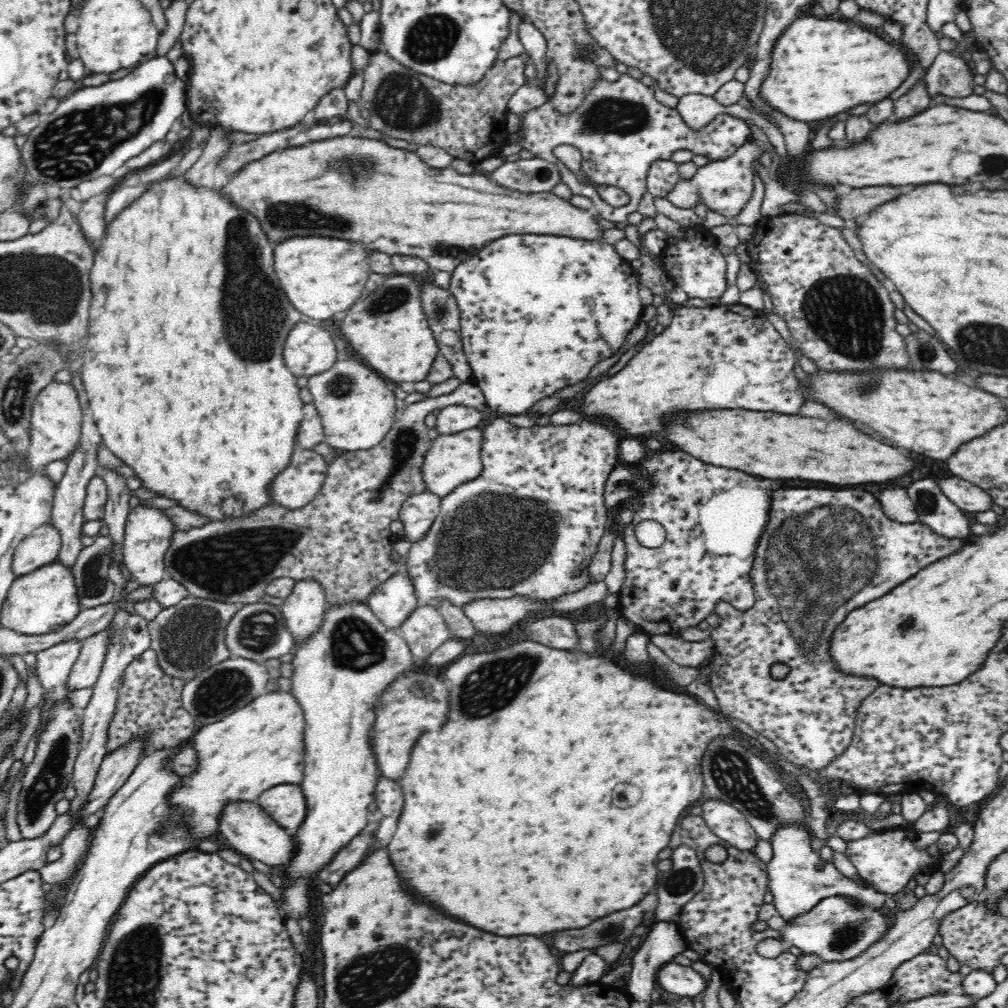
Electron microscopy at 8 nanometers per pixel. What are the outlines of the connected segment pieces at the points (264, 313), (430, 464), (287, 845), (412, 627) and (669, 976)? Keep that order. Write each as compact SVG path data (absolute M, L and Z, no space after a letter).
M168 174L162 179L152 182L146 192L142 193L135 201L131 202L124 210L120 211L118 216L114 216L107 224L106 232L104 238L100 239L96 245L95 256L93 259L92 268L90 270L90 292L92 293L90 299L89 308L89 320L88 324L88 338L86 338L86 345L84 346L84 362L82 362L82 378L85 392L88 395L89 408L92 408L94 412L94 418L97 424L97 430L100 430L102 434L102 440L104 445L108 447L109 451L112 451L117 459L121 459L126 462L126 465L134 469L136 477L140 477L140 480L144 483L144 487L148 490L153 490L154 492L162 495L172 500L177 500L180 506L188 510L193 510L202 516L207 516L212 518L214 521L224 521L225 519L236 518L238 516L244 516L250 514L250 512L264 507L270 503L271 498L269 498L269 487L275 480L277 475L282 473L290 463L290 456L294 450L294 444L296 444L296 432L298 432L298 426L300 426L300 421L304 416L303 403L300 399L299 388L296 385L297 376L294 376L288 368L284 368L284 360L282 360L282 348L284 348L284 340L290 332L290 329L296 322L302 320L302 314L290 306L288 298L280 298L284 296L284 290L280 286L278 276L274 274L274 268L272 268L272 244L268 242L262 226L260 226L260 220L256 216L250 216L250 214L244 214L242 208L236 208L232 201L224 200L224 194L220 192L208 192L210 188L204 188L200 186L198 188L195 184L191 184L185 175L181 176L171 176Z
M482 426L454 434L440 434L432 440L432 446L426 452L422 464L422 479L427 491L436 494L442 500L462 484L475 480L483 470L480 446L482 446Z
M240 802L240 804L224 804L220 818L218 818L218 830L228 840L228 844L234 850L247 857L249 860L260 860L269 867L286 864L292 856L294 842L288 830L280 828L274 819L270 818L256 802Z
M430 605L416 607L398 630L419 662L428 658L428 654L440 644L452 640L453 636L440 611Z
M667 963L659 969L656 978L657 988L662 988L677 996L698 996L706 988L706 980L691 966Z

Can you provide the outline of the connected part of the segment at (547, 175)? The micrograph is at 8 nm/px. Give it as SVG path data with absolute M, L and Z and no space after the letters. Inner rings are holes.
M538 157L506 161L490 179L500 186L525 193L550 192L563 182L558 167Z

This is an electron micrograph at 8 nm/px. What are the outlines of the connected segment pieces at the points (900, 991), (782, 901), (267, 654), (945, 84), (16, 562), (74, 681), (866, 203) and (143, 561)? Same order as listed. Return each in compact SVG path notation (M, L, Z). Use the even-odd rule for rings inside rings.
M922 953L894 972L892 981L882 991L886 996L905 996L909 1000L922 998L937 991L962 992L959 974L950 974L947 962L934 954Z
M788 822L774 830L770 843L772 858L767 862L767 877L769 892L773 896L773 904L778 914L786 921L812 910L822 899L844 894L862 900L872 908L882 908L891 898L887 893L881 893L874 888L865 889L856 881L849 879L840 869L836 868L833 859L824 860L819 851L812 848L813 836L810 828L802 822Z
M258 602L241 608L227 624L225 643L234 656L257 663L280 658L293 651L294 637L289 633L280 606Z
M940 52L924 75L930 100L939 95L946 98L964 98L972 94L974 74L964 59Z
M49 523L36 528L24 541L18 543L11 564L15 577L28 575L58 559L61 537Z
M104 628L84 638L80 654L68 675L67 687L71 690L93 688L104 666L105 654L111 645L115 628Z
M892 186L853 188L850 194L839 199L837 215L850 225L854 219L863 219L872 208L878 208L880 204L894 200L900 194L902 190L892 188Z
M139 504L129 512L125 525L122 557L126 563L126 568L132 572L133 578L136 578L141 585L156 584L166 577L165 554L168 552L171 543L174 542L172 541L172 536L176 532L178 532L176 525L170 521L164 509Z

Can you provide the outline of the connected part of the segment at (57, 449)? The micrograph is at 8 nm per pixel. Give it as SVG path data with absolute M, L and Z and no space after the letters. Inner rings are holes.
M52 381L40 390L31 412L31 441L27 450L26 473L34 472L55 462L65 460L78 446L81 437L82 411L76 389L70 383Z

